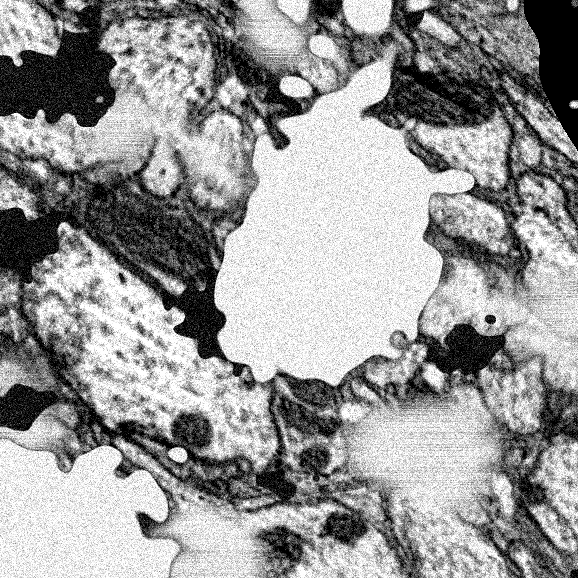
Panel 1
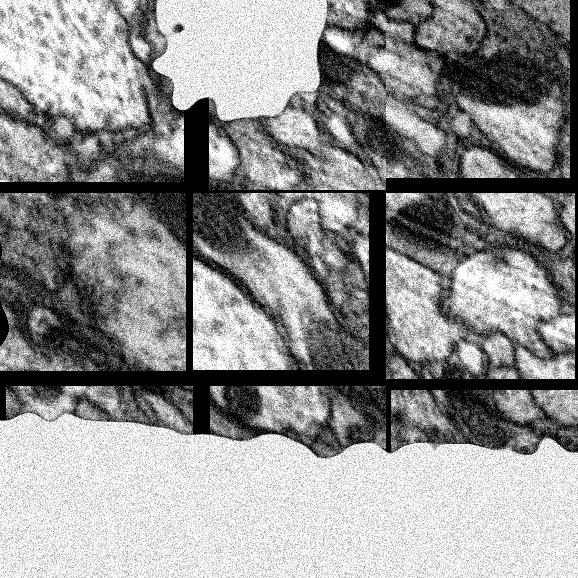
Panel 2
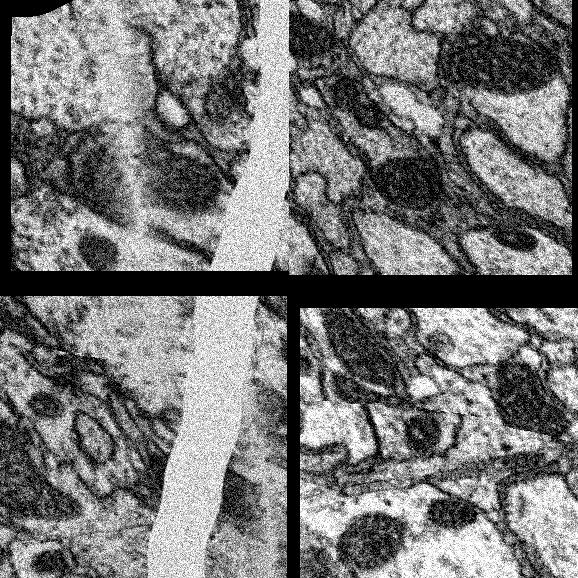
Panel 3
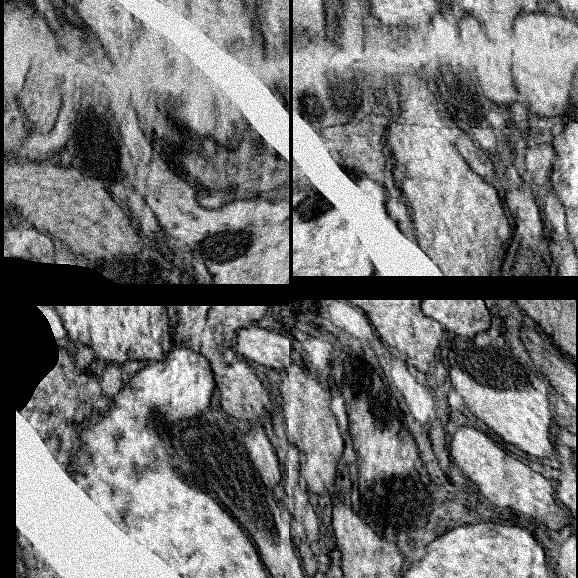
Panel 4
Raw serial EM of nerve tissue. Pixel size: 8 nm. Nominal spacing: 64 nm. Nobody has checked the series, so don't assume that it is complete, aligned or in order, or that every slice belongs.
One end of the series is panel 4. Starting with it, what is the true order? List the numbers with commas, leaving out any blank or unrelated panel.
4, 2, 1, 3

